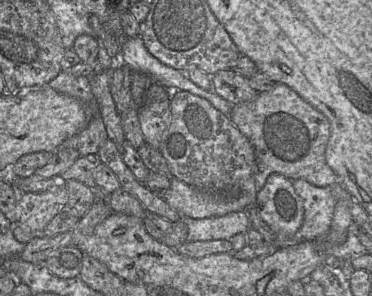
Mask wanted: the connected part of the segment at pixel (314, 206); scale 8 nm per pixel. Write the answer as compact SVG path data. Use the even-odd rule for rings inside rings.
M303 179L292 183L304 209L303 222L296 235L308 241L324 239L330 229L337 200L329 186L317 187Z

